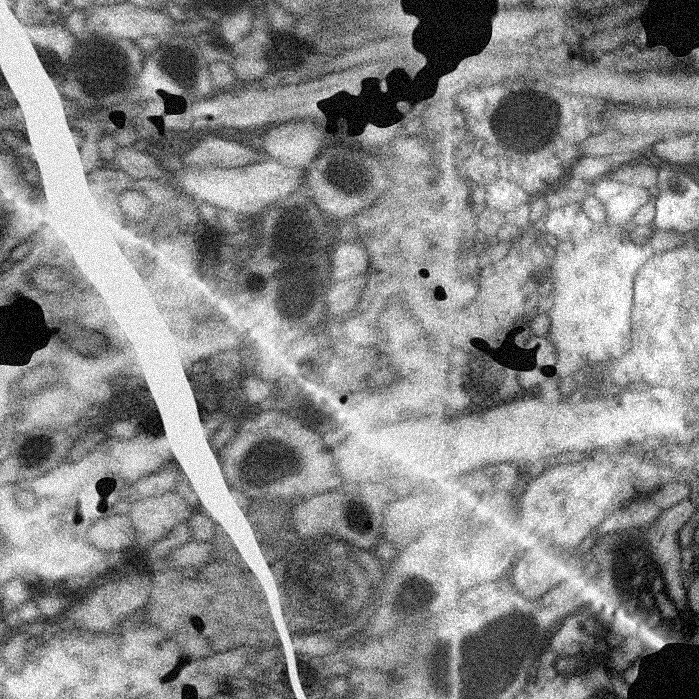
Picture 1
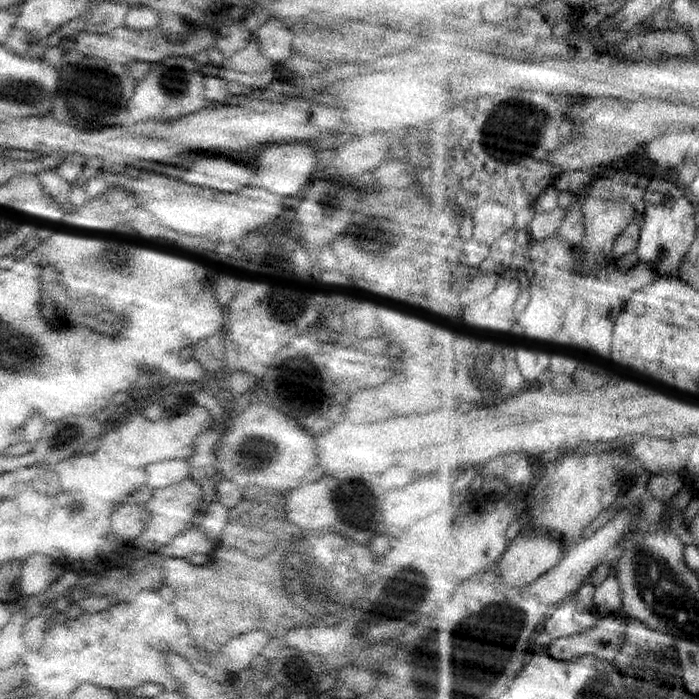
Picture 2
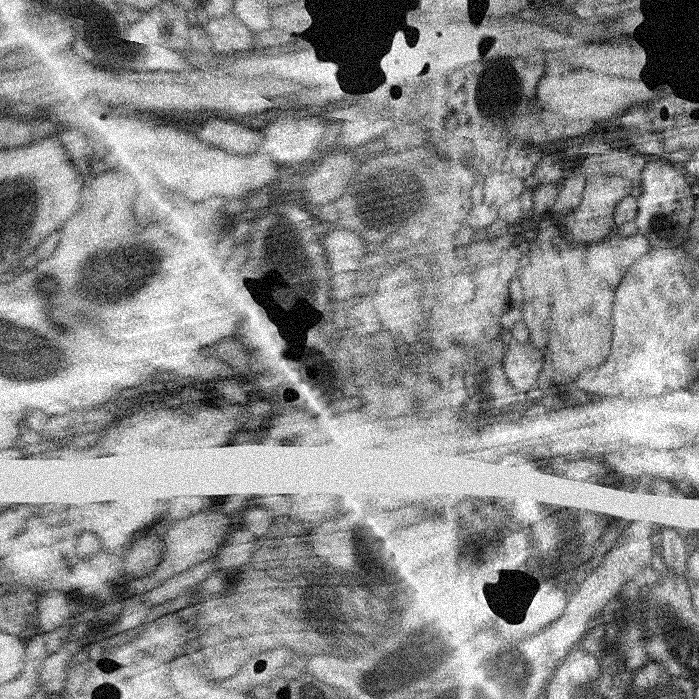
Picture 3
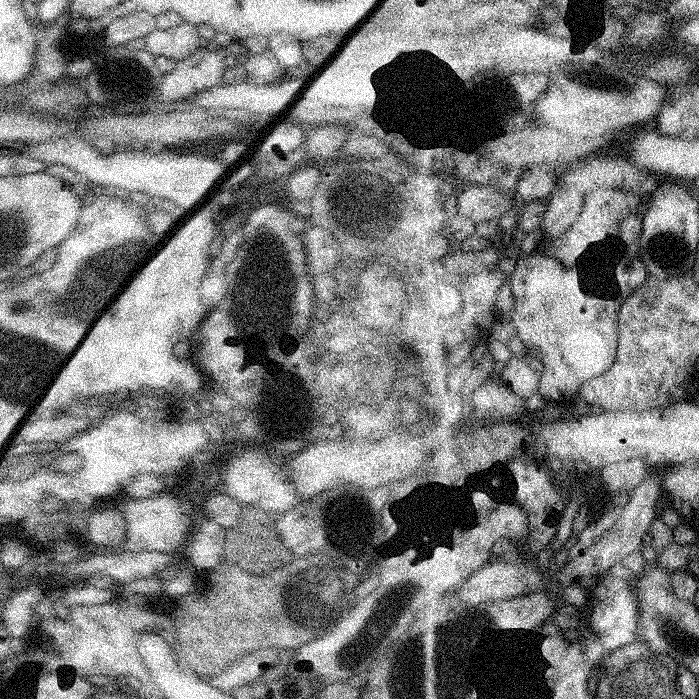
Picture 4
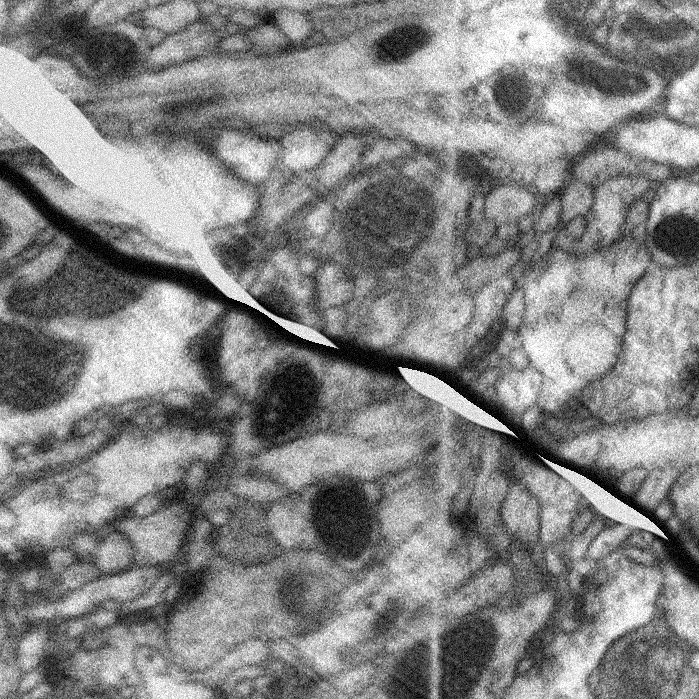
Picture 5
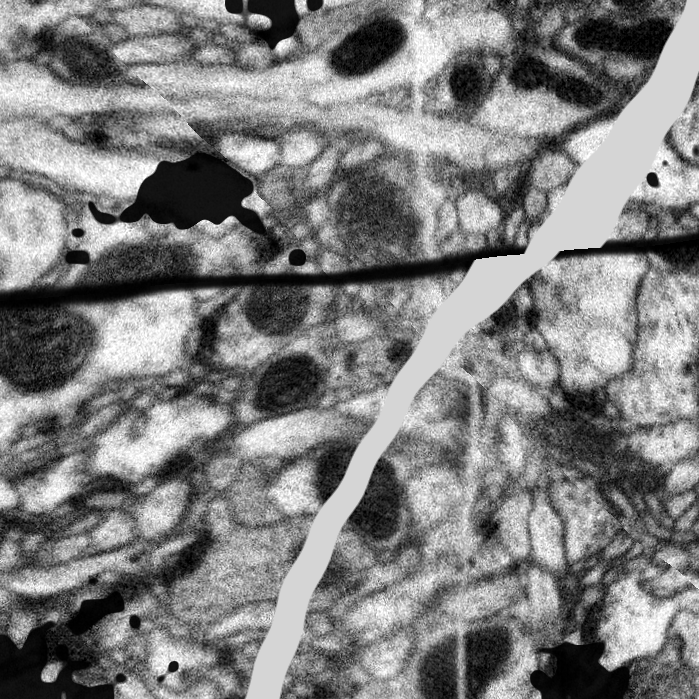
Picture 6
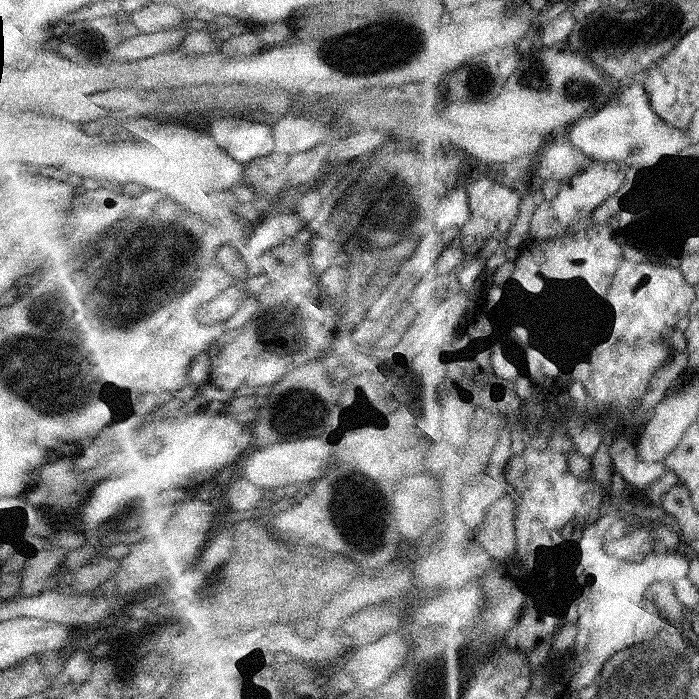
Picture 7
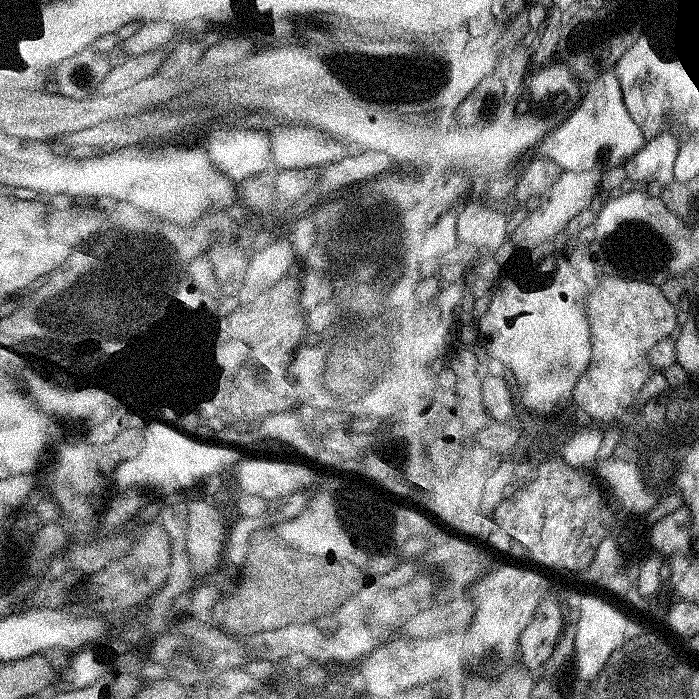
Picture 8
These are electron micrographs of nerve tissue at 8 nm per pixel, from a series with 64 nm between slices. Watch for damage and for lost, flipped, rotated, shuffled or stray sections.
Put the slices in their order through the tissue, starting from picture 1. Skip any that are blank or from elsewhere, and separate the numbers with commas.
1, 2, 3, 4, 5, 6, 7, 8

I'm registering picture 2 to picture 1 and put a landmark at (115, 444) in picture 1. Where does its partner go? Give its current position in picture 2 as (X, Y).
(137, 430)

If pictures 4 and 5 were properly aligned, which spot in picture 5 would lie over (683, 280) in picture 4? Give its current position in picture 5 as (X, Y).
(690, 264)

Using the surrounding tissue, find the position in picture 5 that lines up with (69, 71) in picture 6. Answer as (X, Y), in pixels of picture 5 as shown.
(95, 61)

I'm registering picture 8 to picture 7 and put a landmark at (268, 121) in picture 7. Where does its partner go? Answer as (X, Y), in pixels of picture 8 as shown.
(261, 129)

